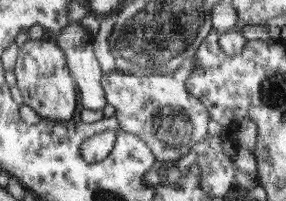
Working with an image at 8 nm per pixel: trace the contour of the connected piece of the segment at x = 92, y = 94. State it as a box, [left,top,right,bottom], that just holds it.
[56,21,108,112]

